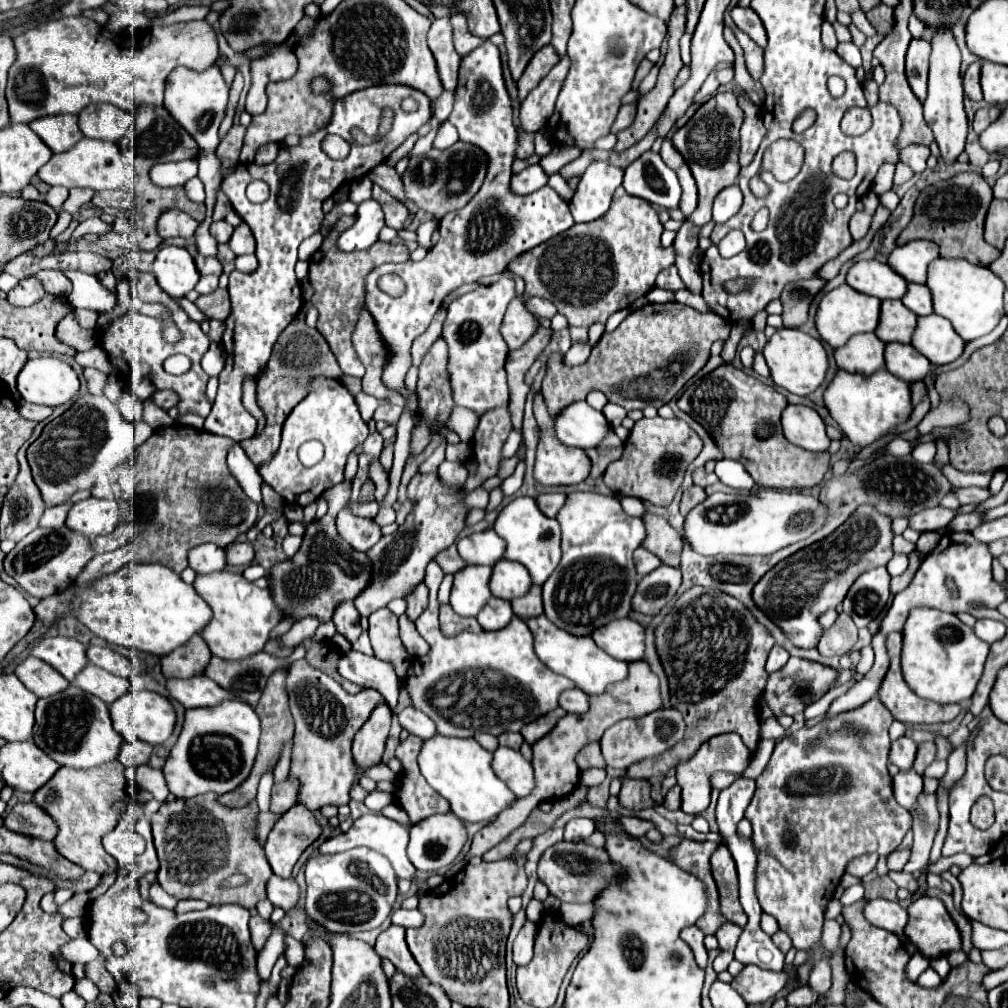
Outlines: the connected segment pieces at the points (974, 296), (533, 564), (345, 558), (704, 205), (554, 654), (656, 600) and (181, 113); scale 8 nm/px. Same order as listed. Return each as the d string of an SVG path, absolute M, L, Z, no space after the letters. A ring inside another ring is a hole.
M938 258L928 268L926 286L934 296L934 312L948 318L966 342L990 334L1004 316L1004 282L998 280L998 276L986 266L976 266L968 260Z
M514 498L508 506L502 508L502 512L496 518L494 524L496 534L500 534L506 540L506 552L504 558L506 560L514 560L520 562L528 568L532 582L542 586L548 576L556 570L556 566L560 564L560 524L548 516L544 516L536 504L534 498Z
M340 482L324 492L328 502L328 512L324 518L306 524L304 540L300 550L284 562L278 562L270 572L276 580L274 600L282 614L290 614L300 620L304 614L316 614L320 622L330 620L336 602L354 600L364 584L368 584L368 556L364 552L352 550L334 528L334 514L338 514L350 502L350 482Z
M722 92L712 96L708 102L704 102L696 114L680 128L676 130L672 144L674 148L684 156L686 164L692 170L692 176L698 184L698 208L694 214L688 218L698 226L704 226L706 222L712 220L712 202L718 196L720 190L734 186L738 182L738 172L740 172L740 162L738 162L738 152L740 152L740 124L742 124L744 114L740 114L738 102L734 92Z
M546 616L526 620L526 624L534 634L534 650L536 650L538 658L556 674L570 678L588 696L602 694L602 692L606 692L606 688L610 684L616 684L616 682L622 682L628 678L628 664L606 654L600 646L596 646L596 642L590 636L576 638L576 636L568 634L566 630L558 630L556 626L552 626L552 622L548 622Z
M662 564L648 576L640 580L640 586L634 594L632 608L642 614L656 616L674 596L682 584L682 574L678 568Z
M216 64L208 66L206 70L190 70L190 68L176 68L168 76L168 86L164 94L164 108L184 126L192 138L196 140L200 152L198 152L198 178L216 178L216 184L220 184L220 160L216 156L216 148L220 144L218 138L218 126L224 120L226 106L230 96L230 84L222 78L222 72Z

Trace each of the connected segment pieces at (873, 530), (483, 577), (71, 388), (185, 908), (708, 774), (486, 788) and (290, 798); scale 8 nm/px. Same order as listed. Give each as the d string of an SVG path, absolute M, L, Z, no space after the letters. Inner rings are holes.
M860 506L860 510L828 538L798 550L770 568L754 586L752 600L794 646L814 648L822 634L818 618L826 610L842 604L846 592L862 572L888 564L892 558L892 538L890 518L884 518L884 514L870 506Z
M466 566L460 574L454 574L454 586L450 594L450 606L460 616L478 616L492 598L488 582L492 568L490 566Z
M54 356L28 360L18 378L18 390L26 402L60 406L80 390L80 378L70 364Z
M180 900L176 904L176 912L180 912L180 914L190 912L190 910L204 910L204 908L208 908L208 904L202 900Z
M720 734L710 738L708 742L704 742L700 746L700 750L688 760L678 764L676 768L676 778L678 784L682 788L682 810L686 814L698 816L702 814L708 804L710 804L710 792L712 792L712 774L714 772L730 772L730 774L742 774L750 764L750 750L746 748L746 744L742 742L742 738L738 734Z
M434 736L424 742L418 766L426 782L452 804L452 812L464 822L492 822L516 802L514 792L492 772L492 754L474 738Z
M286 778L284 782L276 782L272 786L270 812L278 816L288 812L298 802L298 794L300 794L300 782L296 778Z

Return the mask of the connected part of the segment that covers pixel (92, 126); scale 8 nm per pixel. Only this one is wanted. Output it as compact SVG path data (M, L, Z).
M90 104L78 114L78 118L84 136L110 142L120 140L134 124L134 116L130 112L124 112L112 104Z

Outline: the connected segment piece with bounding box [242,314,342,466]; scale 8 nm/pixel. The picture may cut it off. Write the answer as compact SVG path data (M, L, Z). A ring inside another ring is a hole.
M298 314L286 326L286 330L278 336L278 340L272 348L272 356L270 356L264 372L256 380L258 404L266 412L266 428L260 436L242 442L244 452L248 454L248 458L256 466L266 464L278 452L280 432L282 432L284 420L288 418L292 408L308 396L308 392L310 392L308 384L312 384L316 378L342 378L342 370L340 370L340 366L338 366L338 362L326 342L326 338L316 328L310 328L306 324L304 314Z

